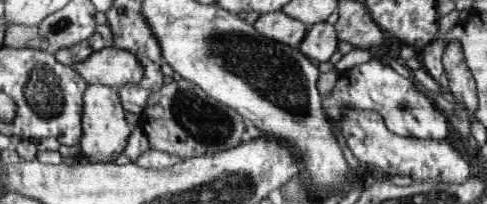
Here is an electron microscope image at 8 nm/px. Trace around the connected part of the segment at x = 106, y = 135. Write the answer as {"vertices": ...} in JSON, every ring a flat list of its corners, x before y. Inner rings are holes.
{"vertices":[[95,83,88,85,84,95,83,129,84,135,78,143,81,152,75,157,80,163,114,163,117,157,123,153,128,139,131,137,129,123,123,117,123,109,119,103,117,93,106,87,107,85]]}

